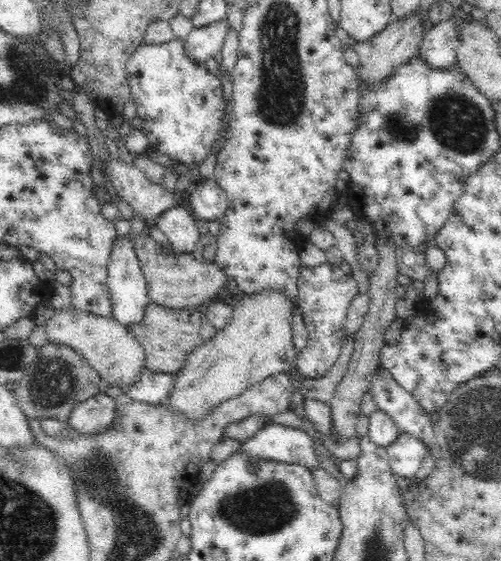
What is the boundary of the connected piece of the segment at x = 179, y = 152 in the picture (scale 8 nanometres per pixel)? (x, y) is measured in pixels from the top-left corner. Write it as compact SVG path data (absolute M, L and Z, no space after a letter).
M176 38L164 44L142 43L126 62L131 100L138 108L138 116L144 120L143 133L153 150L169 155L180 164L201 164L209 157L215 141L221 133L221 119L225 113L222 83L218 75L208 72L206 66L196 64L186 56L184 42Z

